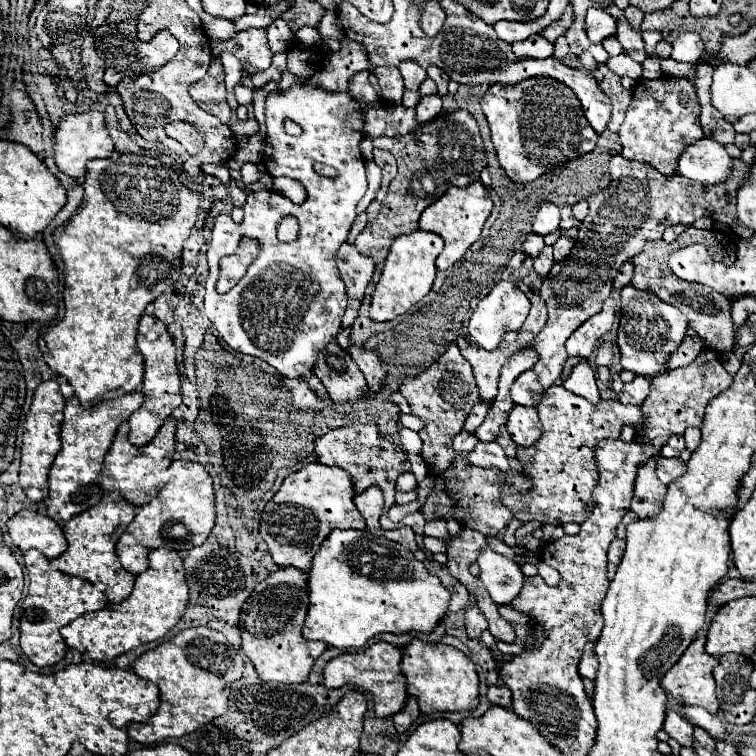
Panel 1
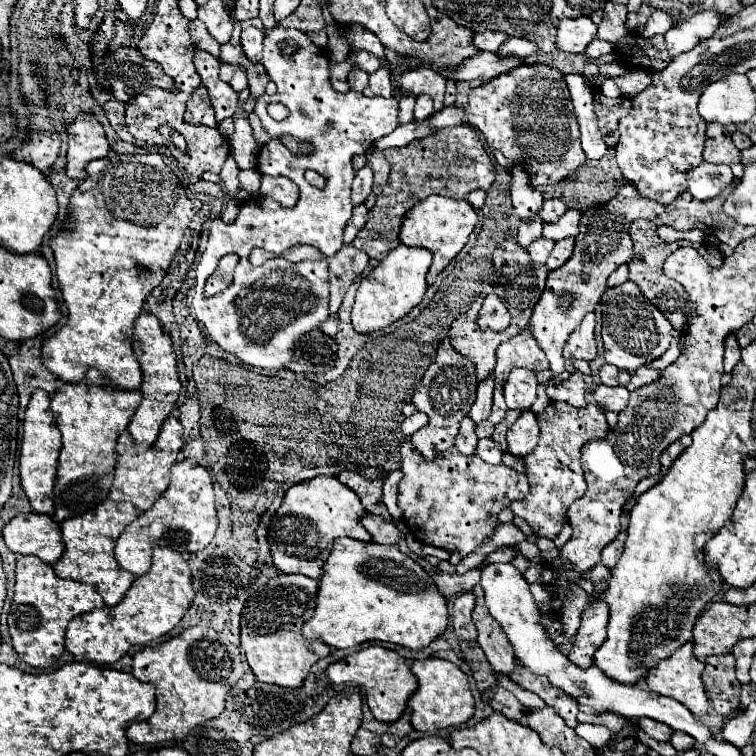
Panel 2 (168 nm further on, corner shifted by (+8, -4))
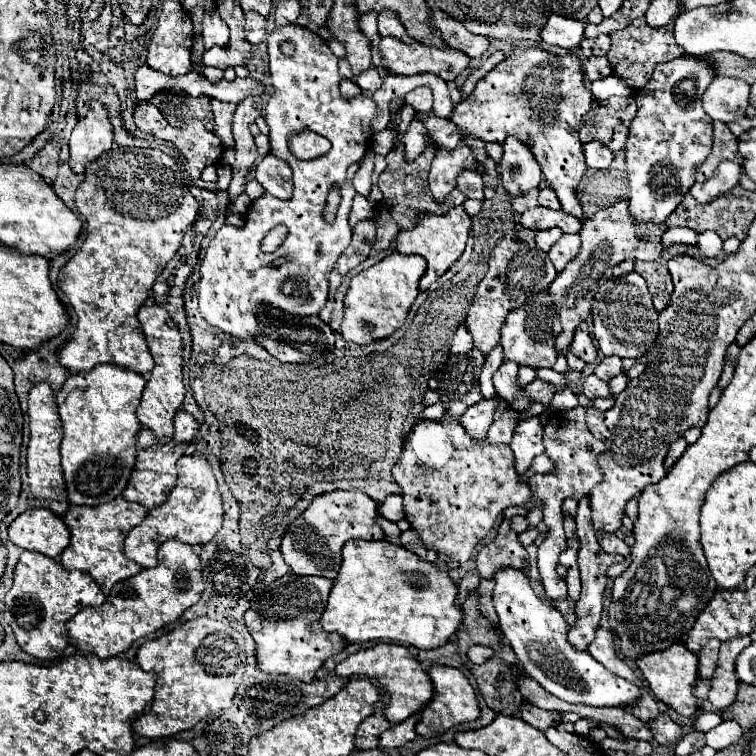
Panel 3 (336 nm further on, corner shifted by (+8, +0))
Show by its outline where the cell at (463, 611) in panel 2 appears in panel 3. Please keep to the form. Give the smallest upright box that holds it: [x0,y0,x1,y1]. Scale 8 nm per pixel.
[457,571,479,605]

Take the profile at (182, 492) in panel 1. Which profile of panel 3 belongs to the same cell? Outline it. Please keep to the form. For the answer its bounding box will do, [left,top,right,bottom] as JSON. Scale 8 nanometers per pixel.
[125,455,223,567]

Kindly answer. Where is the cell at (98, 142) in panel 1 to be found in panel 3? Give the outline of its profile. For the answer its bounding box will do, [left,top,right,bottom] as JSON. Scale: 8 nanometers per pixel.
[69,101,113,173]

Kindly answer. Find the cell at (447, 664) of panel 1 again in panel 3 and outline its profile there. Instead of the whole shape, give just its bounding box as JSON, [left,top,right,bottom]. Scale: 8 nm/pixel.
[415,665,479,735]

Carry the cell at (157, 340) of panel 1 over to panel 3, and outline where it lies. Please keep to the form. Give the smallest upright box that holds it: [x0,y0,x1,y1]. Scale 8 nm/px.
[137,305,185,443]

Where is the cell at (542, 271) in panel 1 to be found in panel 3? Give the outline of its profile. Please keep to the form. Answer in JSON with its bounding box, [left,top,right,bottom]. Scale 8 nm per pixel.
[535,229,563,251]

